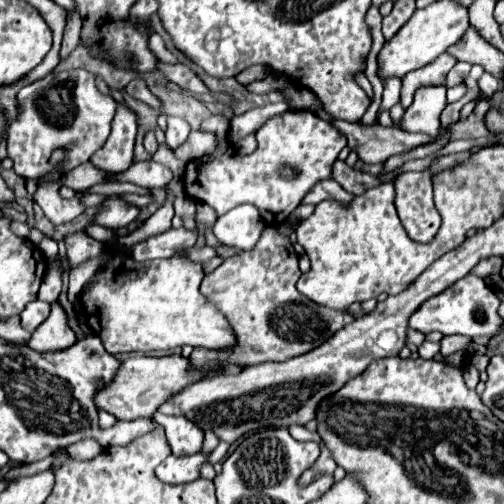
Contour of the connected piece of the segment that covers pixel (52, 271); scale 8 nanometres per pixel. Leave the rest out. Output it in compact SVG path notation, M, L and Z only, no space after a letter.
M59 255L56 256L54 262L51 264L45 279L43 280L39 291L38 299L52 303L57 300L61 293L63 282L62 282L62 263Z

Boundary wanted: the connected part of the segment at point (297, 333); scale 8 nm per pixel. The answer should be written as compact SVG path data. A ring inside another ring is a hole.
M266 226L262 230L260 240L252 250L226 258L214 272L206 274L200 292L220 306L220 312L224 312L236 332L238 346L224 352L206 352L202 348L194 350L190 356L192 368L206 376L208 372L216 372L228 364L248 368L262 362L284 362L314 350L324 344L326 338L344 328L344 312L312 304L308 298L300 296L296 290L300 274L298 254L292 248L292 242L274 226Z

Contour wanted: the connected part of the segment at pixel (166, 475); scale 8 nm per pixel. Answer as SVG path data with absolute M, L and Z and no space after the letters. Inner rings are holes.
M222 442L210 452L210 454L204 454L204 452L198 452L198 454L192 454L192 456L168 456L158 468L156 468L156 476L162 480L162 482L170 482L170 484L182 484L182 482L192 482L200 476L200 468L204 462L208 464L216 464L220 462L226 452L228 452L230 444L228 442Z

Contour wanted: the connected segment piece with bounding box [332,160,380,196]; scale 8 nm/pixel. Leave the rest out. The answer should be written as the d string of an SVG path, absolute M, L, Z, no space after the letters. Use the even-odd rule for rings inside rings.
M336 160L336 162L334 162L332 178L334 178L346 192L350 192L352 196L360 196L360 194L366 192L368 188L374 188L374 186L380 184L380 178L378 178L378 176L370 176L370 174L358 172L358 170L346 166L342 160Z

